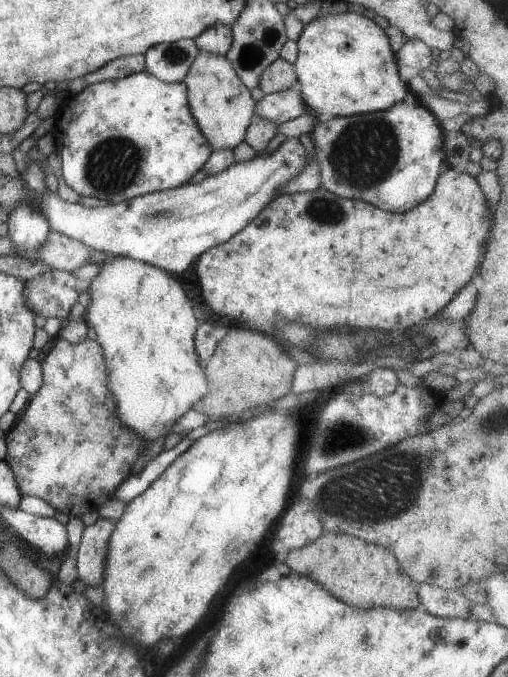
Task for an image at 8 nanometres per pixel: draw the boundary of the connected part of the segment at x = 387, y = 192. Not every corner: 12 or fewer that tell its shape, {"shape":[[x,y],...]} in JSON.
{"shape":[[430,109],[320,119],[321,187],[412,210],[446,161]]}

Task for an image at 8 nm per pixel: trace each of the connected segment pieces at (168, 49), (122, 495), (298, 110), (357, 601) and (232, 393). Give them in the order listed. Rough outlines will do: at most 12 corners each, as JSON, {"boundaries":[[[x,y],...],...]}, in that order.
{"boundaries":[[[192,39],[157,44],[145,70],[182,82],[199,51]],[[185,438],[163,451],[115,491],[129,503],[142,494],[192,444]],[[295,87],[266,94],[255,113],[279,125],[313,113]],[[324,534],[282,557],[356,608],[418,608],[393,554]],[[270,333],[220,334],[194,409],[237,420],[293,387],[300,364]]]}

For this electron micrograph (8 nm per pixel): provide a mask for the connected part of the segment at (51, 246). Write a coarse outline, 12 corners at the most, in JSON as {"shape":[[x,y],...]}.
{"shape":[[51,230],[37,258],[71,273],[88,263],[93,248]]}

